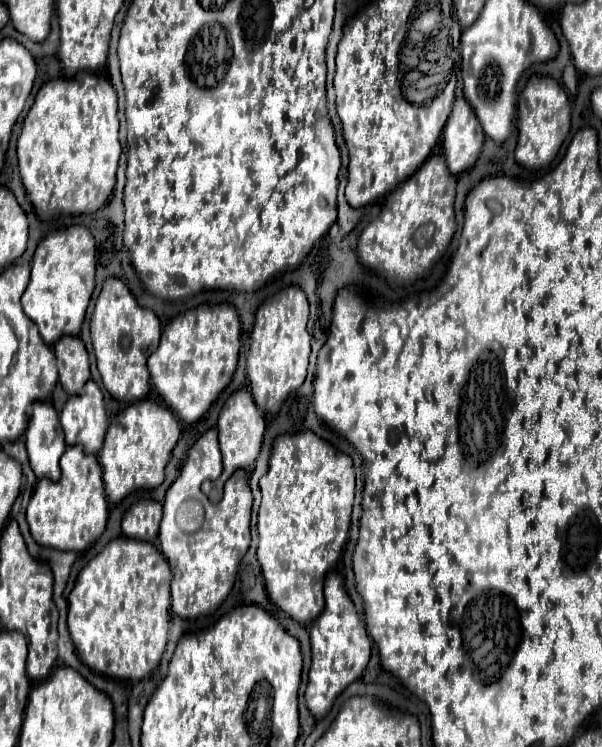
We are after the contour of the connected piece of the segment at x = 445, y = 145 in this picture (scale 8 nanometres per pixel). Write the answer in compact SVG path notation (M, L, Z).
M456 98L452 114L442 132L442 154L452 176L474 168L484 138L486 136L482 128L478 128L478 120L474 120L474 112L470 112L470 104Z

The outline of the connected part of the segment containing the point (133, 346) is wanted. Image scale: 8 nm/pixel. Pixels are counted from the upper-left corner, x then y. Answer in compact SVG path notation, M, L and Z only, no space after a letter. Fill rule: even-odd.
M106 280L96 300L96 308L90 322L90 334L92 334L94 354L98 360L98 372L102 376L108 394L124 404L144 400L150 390L150 374L146 368L146 360L150 352L158 348L162 334L158 316L152 310L142 310L124 282ZM124 338L130 340L128 346L122 344Z

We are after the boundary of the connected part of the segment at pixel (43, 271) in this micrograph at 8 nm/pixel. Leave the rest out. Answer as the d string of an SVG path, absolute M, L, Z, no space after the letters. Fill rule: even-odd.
M70 226L68 230L58 230L48 234L36 248L36 254L32 258L32 276L30 284L22 296L22 308L26 316L36 322L42 340L50 346L54 344L60 336L78 336L88 302L94 292L94 272L96 272L96 246L94 246L94 236L90 234L88 228L84 226Z

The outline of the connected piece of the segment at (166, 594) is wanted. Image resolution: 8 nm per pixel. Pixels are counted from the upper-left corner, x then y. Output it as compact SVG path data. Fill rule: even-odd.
M116 538L80 572L68 596L68 632L80 660L98 674L120 680L142 680L154 672L166 650L170 626L170 566L150 542Z

